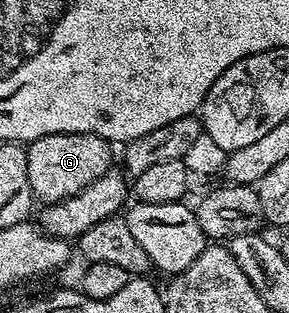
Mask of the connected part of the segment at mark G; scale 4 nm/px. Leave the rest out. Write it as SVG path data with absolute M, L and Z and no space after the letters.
M56 133L55 135L45 135L33 140L26 147L28 157L28 185L32 185L32 193L39 204L59 203L73 195L79 195L96 177L104 177L112 169L116 155L113 155L111 144L106 140L96 137L92 133Z

